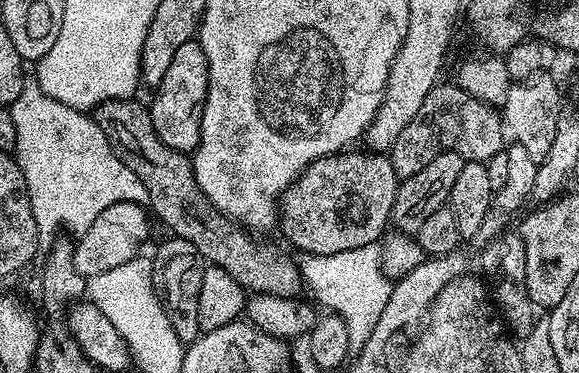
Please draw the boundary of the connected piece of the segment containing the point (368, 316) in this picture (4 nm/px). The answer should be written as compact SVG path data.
M377 244L365 245L364 247L349 248L348 251L340 251L333 255L312 255L301 252L296 260L305 288L308 291L310 289L322 304L329 305L331 312L345 319L350 348L354 351L360 350L366 340L370 338L380 314L390 299L394 284L382 269L381 248Z

